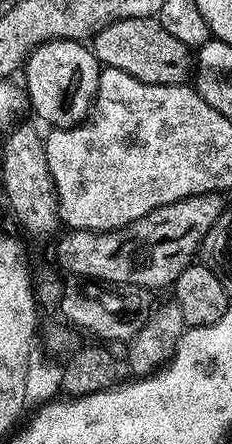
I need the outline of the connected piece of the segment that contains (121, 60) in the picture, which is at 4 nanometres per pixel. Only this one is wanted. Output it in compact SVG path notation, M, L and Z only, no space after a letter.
M155 16L127 17L111 23L94 36L91 49L102 65L119 68L152 86L182 85L193 70L192 49L163 28Z

